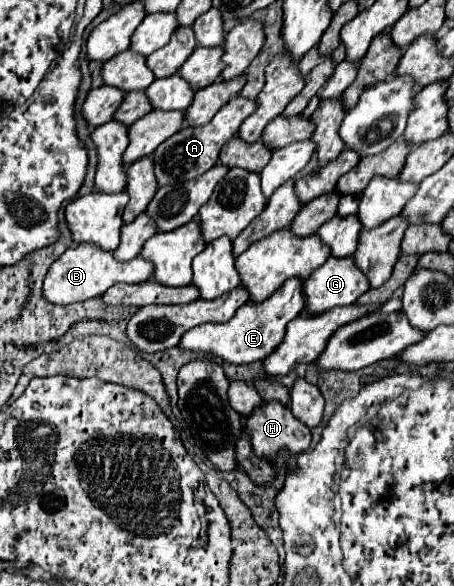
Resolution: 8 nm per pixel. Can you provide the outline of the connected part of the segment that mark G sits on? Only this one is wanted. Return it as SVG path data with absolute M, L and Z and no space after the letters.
M328 257L328 261L304 281L306 313L318 315L338 305L352 305L368 289L370 281L352 257Z

